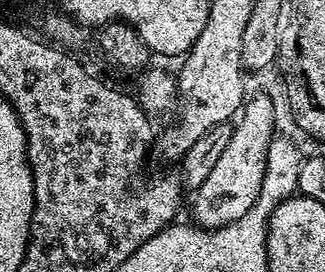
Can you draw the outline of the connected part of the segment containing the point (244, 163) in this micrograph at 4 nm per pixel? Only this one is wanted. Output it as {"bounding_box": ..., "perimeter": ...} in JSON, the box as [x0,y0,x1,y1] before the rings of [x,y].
{"bounding_box":[191,95,276,229],"perimeter":[[[255,95],[246,100],[241,114],[234,120],[229,137],[229,145],[225,145],[221,158],[213,169],[209,169],[209,177],[193,192],[195,204],[191,207],[191,215],[200,227],[214,229],[224,227],[249,213],[257,201],[261,191],[261,181],[267,164],[267,150],[272,139],[276,138],[275,107],[267,95]]]}

